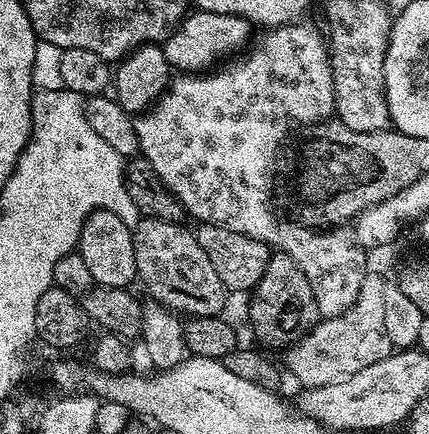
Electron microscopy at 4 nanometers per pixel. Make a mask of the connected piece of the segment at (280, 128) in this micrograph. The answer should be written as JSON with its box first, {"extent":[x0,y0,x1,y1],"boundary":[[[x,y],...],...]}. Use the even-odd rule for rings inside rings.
{"extent":[133,19,369,318],"boundary":[[[291,19],[288,20],[286,25],[277,25],[260,32],[263,34],[259,38],[256,36],[250,42],[250,45],[252,44],[251,50],[248,53],[241,54],[236,61],[228,60],[226,63],[223,63],[228,63],[228,65],[220,64],[214,71],[187,71],[182,75],[176,76],[168,84],[162,96],[150,108],[138,114],[133,122],[137,133],[139,153],[149,163],[149,167],[155,172],[157,179],[161,179],[163,186],[182,203],[184,214],[191,216],[192,213],[197,219],[196,222],[199,223],[224,225],[227,229],[244,233],[261,243],[271,246],[272,250],[289,255],[293,259],[293,263],[297,263],[297,267],[301,267],[301,271],[305,271],[305,279],[309,279],[309,287],[313,287],[313,295],[317,299],[320,318],[336,317],[345,311],[349,311],[349,307],[353,307],[353,303],[361,291],[361,283],[367,278],[369,272],[369,266],[367,266],[368,254],[350,232],[339,233],[343,231],[316,231],[308,229],[306,225],[301,225],[294,219],[288,219],[286,216],[284,216],[285,218],[278,217],[275,214],[274,207],[271,206],[271,192],[275,189],[275,160],[279,157],[279,148],[282,147],[283,140],[287,137],[287,132],[294,125],[299,125],[298,127],[317,125],[320,121],[328,120],[335,111],[333,75],[331,74],[328,42],[325,40],[320,26],[318,29],[317,26],[310,25],[309,22],[303,20]]]}

